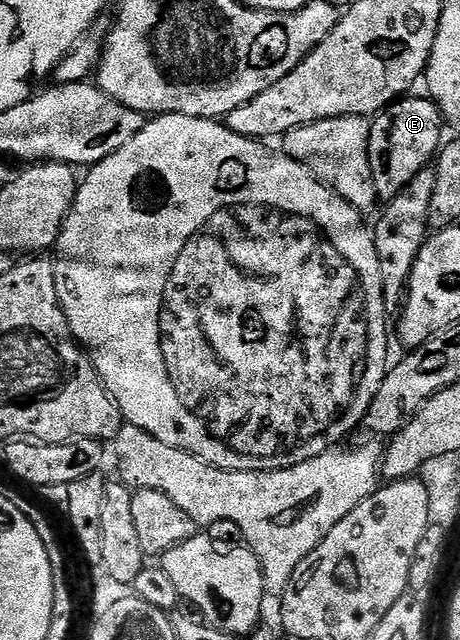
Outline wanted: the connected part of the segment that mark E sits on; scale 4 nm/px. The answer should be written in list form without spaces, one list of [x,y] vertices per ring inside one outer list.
[[[412,96],[393,102],[371,122],[367,155],[376,196],[384,203],[393,201],[413,181],[418,171],[431,164],[443,142],[444,120],[439,106],[431,98]]]

